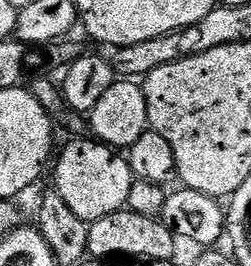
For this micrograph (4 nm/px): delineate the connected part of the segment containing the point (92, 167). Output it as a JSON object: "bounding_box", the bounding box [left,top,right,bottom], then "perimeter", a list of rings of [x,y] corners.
{"bounding_box":[52,138,135,222],"perimeter":[[[96,138],[88,139],[73,140],[61,153],[59,153],[60,151],[56,153],[55,163],[52,165],[52,168],[54,167],[52,187],[59,194],[59,198],[63,198],[63,202],[67,202],[68,208],[73,213],[79,214],[79,218],[83,218],[87,222],[92,222],[99,218],[107,218],[107,214],[115,214],[125,208],[127,193],[131,191],[135,177],[129,161],[124,155],[118,154],[108,144],[102,144]]]}

